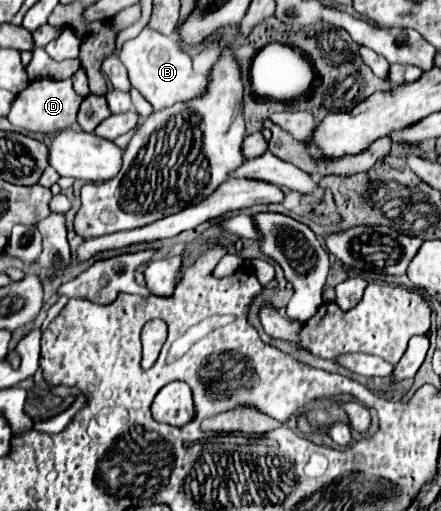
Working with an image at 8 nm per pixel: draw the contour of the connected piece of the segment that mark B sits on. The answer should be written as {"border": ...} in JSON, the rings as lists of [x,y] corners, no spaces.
{"border":[[[144,28],[136,38],[126,40],[118,58],[128,70],[130,84],[154,106],[154,110],[192,100],[192,96],[200,96],[200,92],[204,92],[204,84],[208,82],[204,74],[196,74],[192,70],[190,56],[180,50],[180,46],[170,36],[152,32],[150,28]]]}

